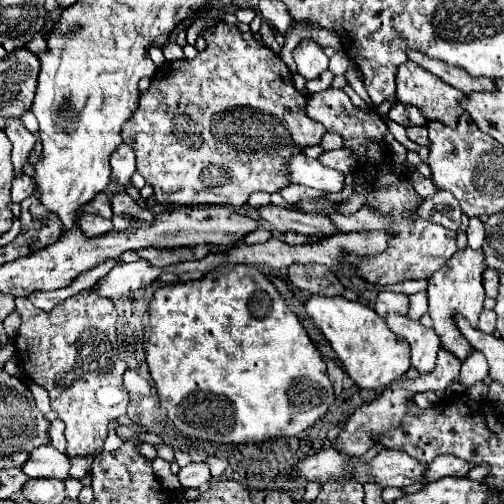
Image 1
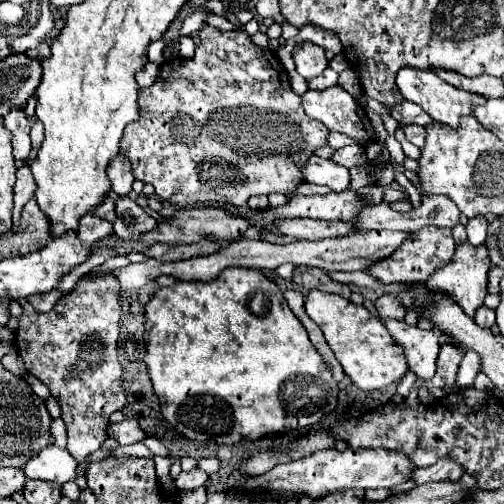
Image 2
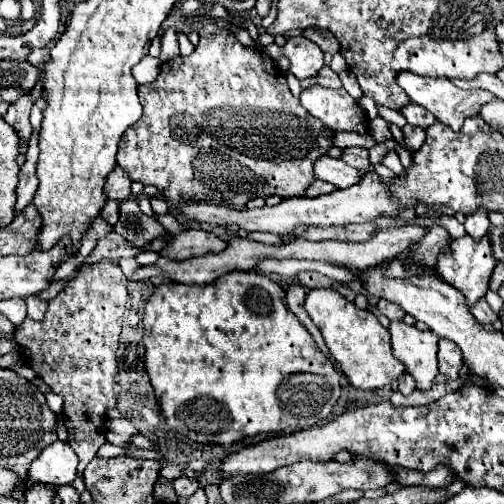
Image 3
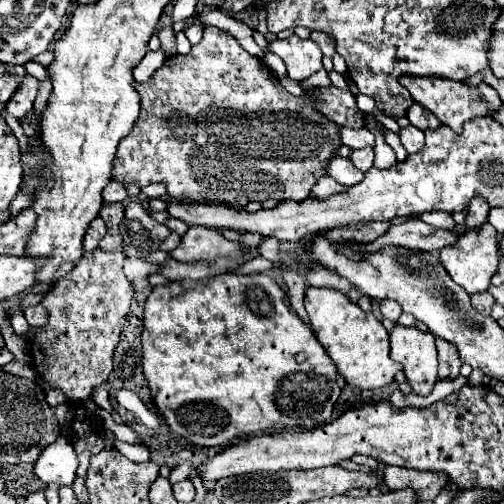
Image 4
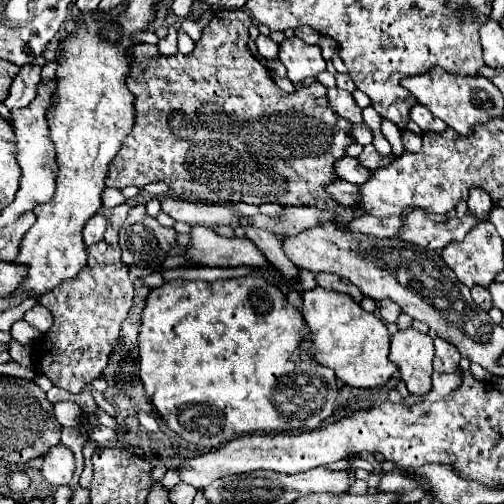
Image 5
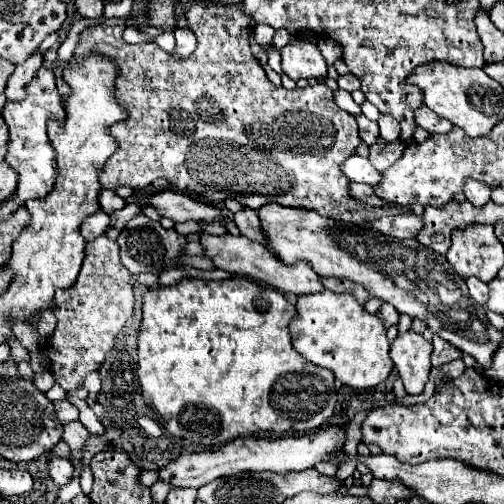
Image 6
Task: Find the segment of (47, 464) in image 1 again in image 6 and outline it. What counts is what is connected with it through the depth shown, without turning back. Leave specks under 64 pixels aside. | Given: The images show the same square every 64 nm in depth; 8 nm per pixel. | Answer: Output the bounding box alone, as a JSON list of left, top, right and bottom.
[50,458,74,486]

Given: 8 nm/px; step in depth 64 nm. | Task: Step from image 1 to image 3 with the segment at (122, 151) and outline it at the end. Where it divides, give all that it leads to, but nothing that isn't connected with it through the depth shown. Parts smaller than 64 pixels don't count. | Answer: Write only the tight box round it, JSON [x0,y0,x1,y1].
[104,168,130,202]

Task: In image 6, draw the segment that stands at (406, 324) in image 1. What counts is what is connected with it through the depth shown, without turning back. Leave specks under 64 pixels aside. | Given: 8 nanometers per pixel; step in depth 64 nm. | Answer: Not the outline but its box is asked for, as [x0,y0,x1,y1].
[390,332,432,394]

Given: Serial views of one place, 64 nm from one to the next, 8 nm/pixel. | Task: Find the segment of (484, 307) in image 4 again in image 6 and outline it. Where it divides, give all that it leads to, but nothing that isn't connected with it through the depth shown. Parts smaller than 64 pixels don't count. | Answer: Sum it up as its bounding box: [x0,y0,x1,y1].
[464,276,488,304]

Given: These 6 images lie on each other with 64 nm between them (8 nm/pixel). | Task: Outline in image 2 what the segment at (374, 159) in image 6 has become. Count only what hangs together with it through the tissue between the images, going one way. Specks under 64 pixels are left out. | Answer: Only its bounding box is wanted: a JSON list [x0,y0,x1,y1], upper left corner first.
[332,146,366,168]

